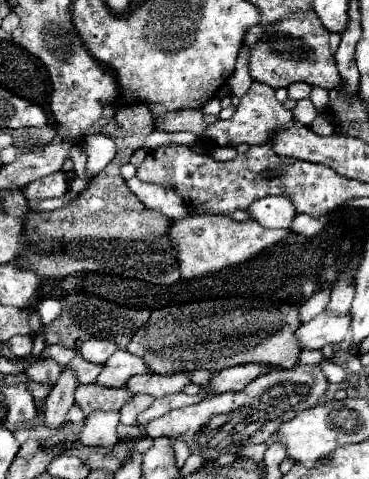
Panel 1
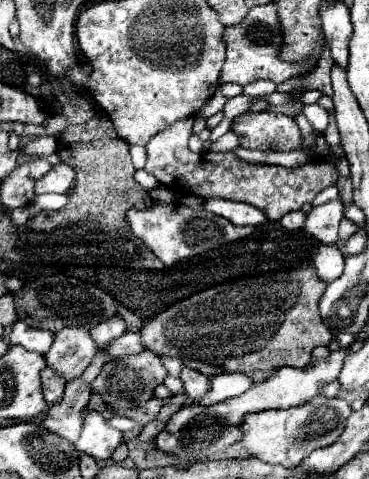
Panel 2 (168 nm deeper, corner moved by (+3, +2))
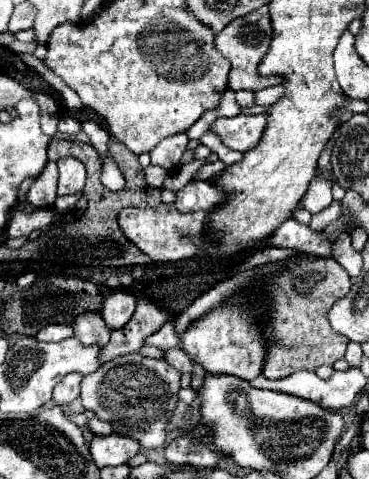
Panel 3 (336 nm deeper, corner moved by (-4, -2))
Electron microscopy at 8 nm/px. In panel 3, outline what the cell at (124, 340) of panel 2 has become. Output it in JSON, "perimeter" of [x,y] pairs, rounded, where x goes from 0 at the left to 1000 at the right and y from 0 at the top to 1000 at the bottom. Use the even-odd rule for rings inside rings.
{"perimeter":[[[453,672],[453,676],[442,676],[420,697],[409,697],[409,706],[398,706],[393,718],[398,718],[398,722],[425,722],[425,727],[491,722],[491,706],[480,701],[480,689],[474,689],[469,672]]]}

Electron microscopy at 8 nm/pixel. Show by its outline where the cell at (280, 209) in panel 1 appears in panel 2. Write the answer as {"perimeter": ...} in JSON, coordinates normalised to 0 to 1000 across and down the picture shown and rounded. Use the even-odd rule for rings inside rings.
{"perimeter":[[[564,413],[558,438],[618,455],[640,472],[705,472],[705,468],[726,463],[721,447],[705,447],[705,438],[694,430],[667,426],[667,422],[618,422],[618,418],[596,418],[596,413]]]}

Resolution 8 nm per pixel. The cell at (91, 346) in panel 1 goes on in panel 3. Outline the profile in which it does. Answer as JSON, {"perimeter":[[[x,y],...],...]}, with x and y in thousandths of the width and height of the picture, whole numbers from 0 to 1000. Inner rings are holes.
{"perimeter":[[[301,605],[301,614],[279,626],[279,668],[290,668],[295,685],[322,685],[350,672],[350,664],[366,651],[371,622],[355,610],[339,605]]]}

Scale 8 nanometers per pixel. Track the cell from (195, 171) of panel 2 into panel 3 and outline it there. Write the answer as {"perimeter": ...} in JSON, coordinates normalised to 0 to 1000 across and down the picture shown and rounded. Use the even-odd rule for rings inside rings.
{"perimeter":[[[469,280],[463,288],[442,288],[442,296],[431,296],[409,313],[409,342],[442,351],[485,347],[485,330],[496,326],[507,301],[512,301],[507,280]]]}

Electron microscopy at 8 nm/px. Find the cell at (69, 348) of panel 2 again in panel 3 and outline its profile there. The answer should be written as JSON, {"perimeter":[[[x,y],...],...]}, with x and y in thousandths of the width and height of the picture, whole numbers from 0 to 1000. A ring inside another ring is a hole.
{"perimeter":[[[236,647],[236,651],[214,656],[214,664],[203,664],[203,672],[198,672],[198,685],[203,685],[203,701],[230,722],[247,722],[247,718],[285,722],[295,714],[301,689],[285,676],[268,647]]]}

